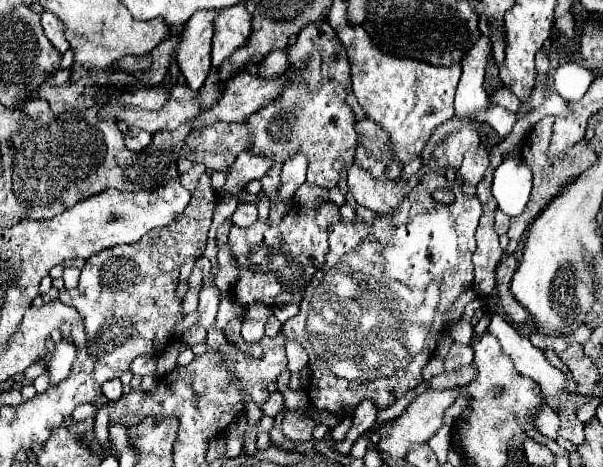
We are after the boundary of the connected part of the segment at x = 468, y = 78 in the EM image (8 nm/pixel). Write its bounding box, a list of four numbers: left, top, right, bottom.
[454,36,490,118]

